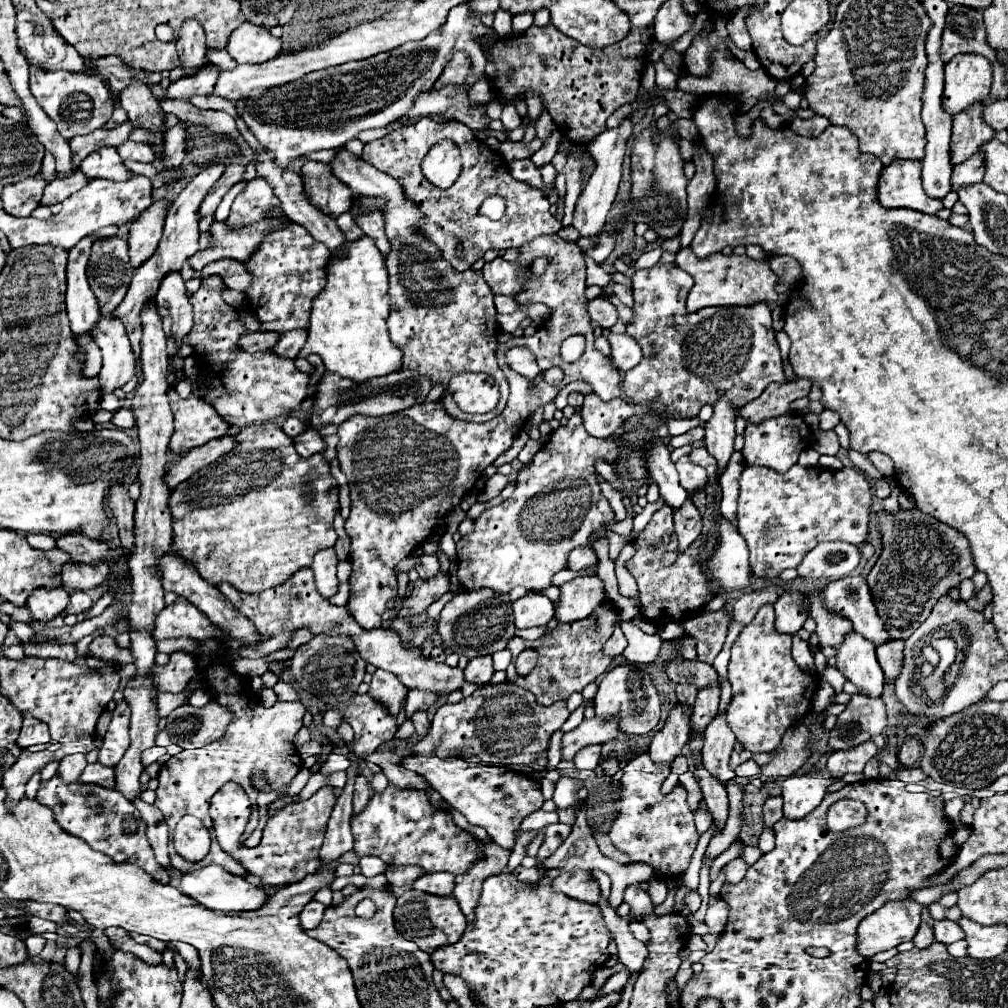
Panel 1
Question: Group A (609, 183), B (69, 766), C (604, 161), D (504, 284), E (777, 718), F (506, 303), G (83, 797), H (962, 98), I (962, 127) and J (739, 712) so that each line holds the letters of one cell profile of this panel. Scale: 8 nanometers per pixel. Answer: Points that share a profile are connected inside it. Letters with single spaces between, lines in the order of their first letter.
A C
B
D
E J
F
G
H
I

